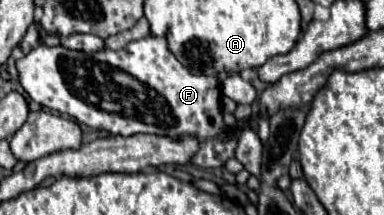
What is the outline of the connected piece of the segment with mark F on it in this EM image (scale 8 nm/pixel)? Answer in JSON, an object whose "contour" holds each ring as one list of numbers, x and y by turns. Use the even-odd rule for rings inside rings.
{"contour":[[147,35,121,51,69,51,39,45,17,61,19,81,33,101,111,135,155,133,163,137,197,137,199,151,191,163,213,169,235,157,239,133,223,121,221,85,215,75,193,75,167,49,167,37]]}

